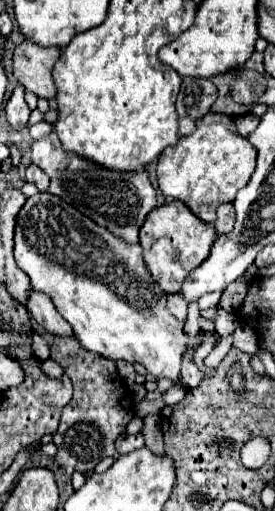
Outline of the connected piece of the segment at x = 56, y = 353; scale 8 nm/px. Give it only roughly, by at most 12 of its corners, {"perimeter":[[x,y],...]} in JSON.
{"perimeter":[[75,338],[51,358],[73,380],[53,434],[69,476],[115,454],[135,404],[113,360]]}

